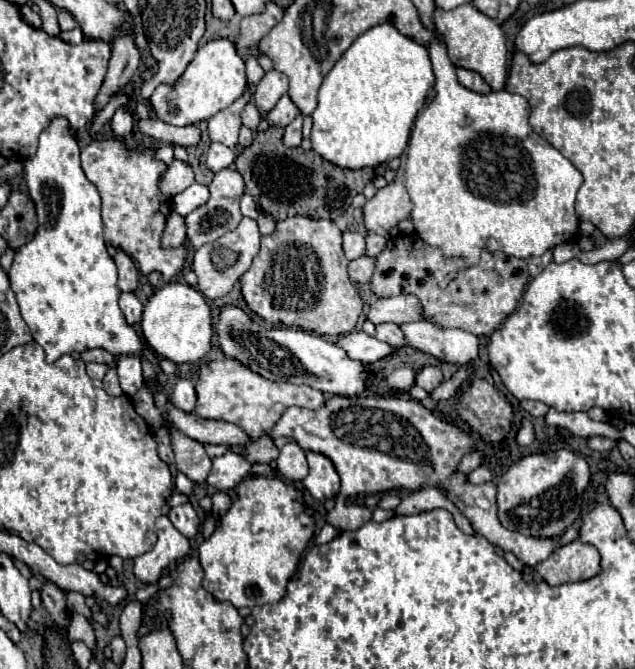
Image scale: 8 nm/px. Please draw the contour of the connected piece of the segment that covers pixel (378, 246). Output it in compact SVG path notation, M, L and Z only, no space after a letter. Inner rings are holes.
M368 232L368 236L366 236L366 254L368 254L368 256L378 256L378 254L384 250L386 242L388 242L388 240L386 240L384 236L374 234L374 232Z

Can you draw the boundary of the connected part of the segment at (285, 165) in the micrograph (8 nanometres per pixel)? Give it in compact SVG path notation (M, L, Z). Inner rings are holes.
M270 126L264 132L258 132L254 138L254 144L244 148L236 158L236 170L244 176L246 192L260 202L262 210L268 212L276 222L306 214L310 218L328 218L336 220L348 206L348 200L360 192L360 182L356 178L356 170L338 168L336 164L320 158L314 150L304 152L298 148L286 148L282 142L284 128ZM298 162L298 170L296 170ZM304 166L304 176L302 176Z

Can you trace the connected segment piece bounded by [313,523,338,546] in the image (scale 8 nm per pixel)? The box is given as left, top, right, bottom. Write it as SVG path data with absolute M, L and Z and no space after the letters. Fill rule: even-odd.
M326 523L321 529L320 533L313 539L313 544L319 546L320 544L325 544L333 540L338 535L336 529Z

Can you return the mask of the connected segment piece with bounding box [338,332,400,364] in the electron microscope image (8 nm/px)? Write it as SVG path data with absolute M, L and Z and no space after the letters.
M350 332L340 338L338 346L342 346L350 358L362 360L366 364L374 364L400 350L398 346L392 346L388 342L378 342L374 336L368 336L366 332Z

